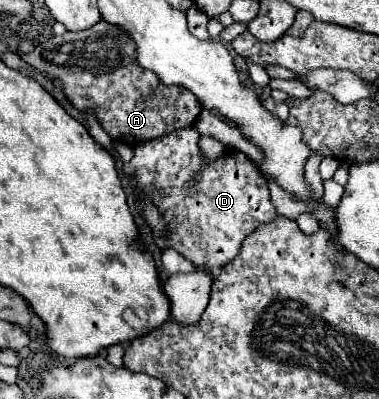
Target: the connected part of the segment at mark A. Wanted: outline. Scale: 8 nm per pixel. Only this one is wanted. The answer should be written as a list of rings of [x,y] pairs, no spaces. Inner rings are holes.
[[[100,21],[86,31],[50,37],[32,53],[22,55],[22,59],[40,71],[58,77],[64,83],[66,99],[78,111],[92,109],[104,131],[114,141],[122,141],[128,147],[190,127],[202,111],[202,105],[192,91],[180,85],[166,87],[154,71],[138,65],[134,39],[126,35],[122,27],[106,21]]]

